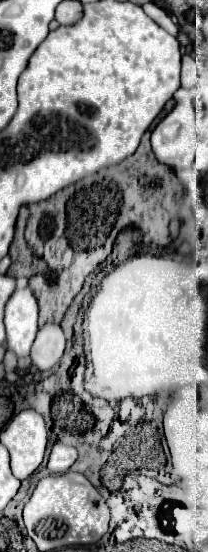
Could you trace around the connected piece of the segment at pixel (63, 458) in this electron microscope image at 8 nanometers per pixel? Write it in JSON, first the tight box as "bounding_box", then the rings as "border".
{"bounding_box":[47,443,77,473],"border":[[[55,443],[49,455],[49,463],[47,469],[51,473],[65,473],[73,463],[77,461],[77,449],[63,445],[63,443]]]}

